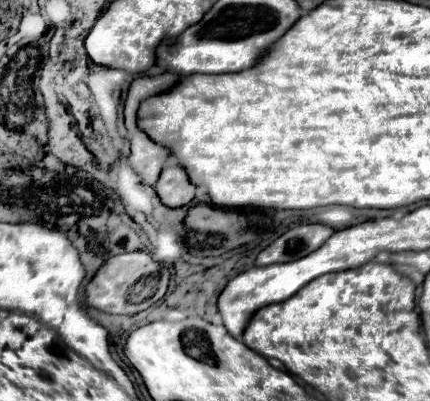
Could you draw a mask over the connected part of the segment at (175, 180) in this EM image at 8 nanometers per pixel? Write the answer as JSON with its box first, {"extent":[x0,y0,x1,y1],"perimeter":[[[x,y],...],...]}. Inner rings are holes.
{"extent":[156,164,196,208],"perimeter":[[[168,164],[162,170],[160,180],[156,182],[156,194],[168,208],[190,204],[194,198],[194,190],[196,188],[192,186],[192,182],[188,182],[188,176],[180,164]]]}

